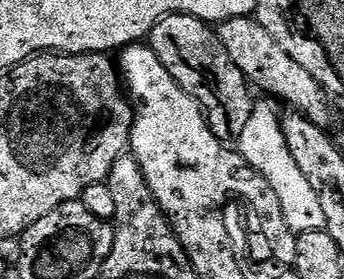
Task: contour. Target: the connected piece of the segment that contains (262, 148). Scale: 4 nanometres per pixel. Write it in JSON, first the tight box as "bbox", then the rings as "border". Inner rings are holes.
{"bbox":[236,100,325,233],"border":[[[259,100],[252,111],[252,119],[248,127],[244,127],[244,135],[236,142],[237,152],[260,175],[268,179],[268,183],[276,191],[280,199],[280,207],[284,207],[284,219],[288,219],[288,227],[295,233],[311,233],[317,229],[325,230],[324,207],[320,207],[320,199],[312,187],[312,183],[304,177],[304,171],[296,165],[292,151],[286,142],[283,122],[280,114],[269,105],[269,100]]]}

